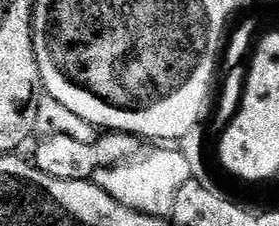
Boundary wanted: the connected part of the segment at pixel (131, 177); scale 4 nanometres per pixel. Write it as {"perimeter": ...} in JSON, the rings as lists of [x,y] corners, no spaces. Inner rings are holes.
{"perimeter":[[[172,148],[172,150],[150,150],[147,154],[145,151],[128,162],[121,162],[118,166],[100,168],[95,172],[92,181],[120,204],[135,208],[158,208],[154,206],[165,207],[176,191],[184,188],[184,184],[191,181],[191,178],[188,160],[178,148]]]}

